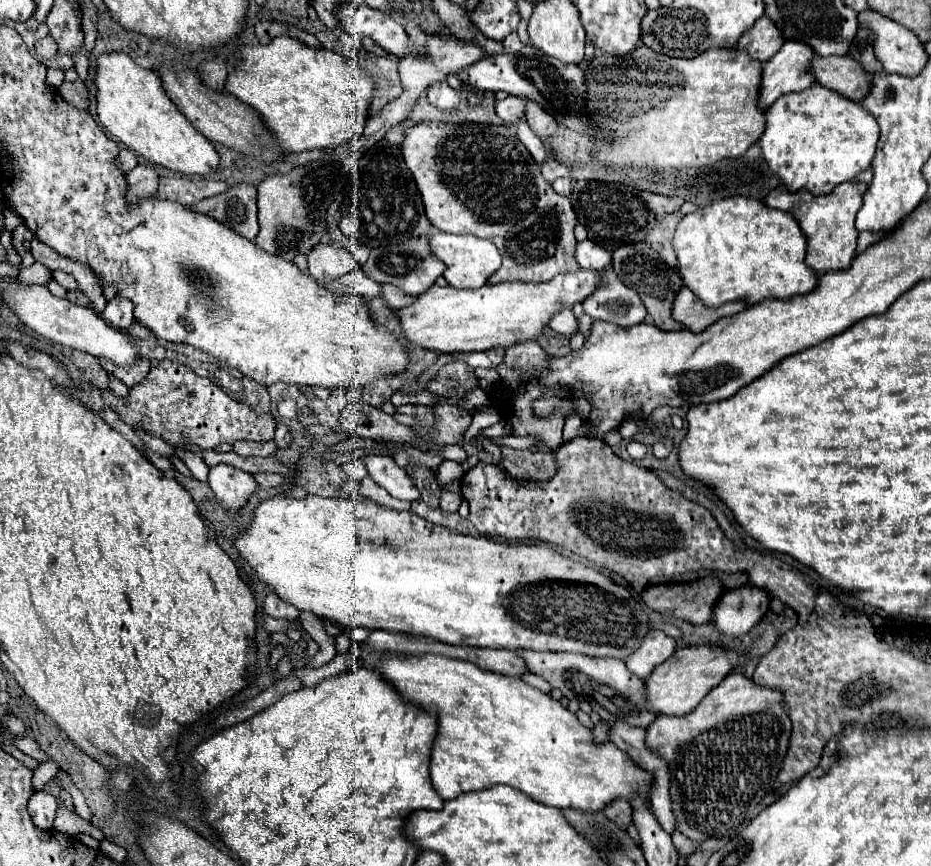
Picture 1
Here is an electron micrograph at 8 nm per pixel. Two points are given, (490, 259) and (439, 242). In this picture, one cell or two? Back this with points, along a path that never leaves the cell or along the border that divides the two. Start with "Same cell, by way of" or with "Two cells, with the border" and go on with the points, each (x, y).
Same cell, by way of (455, 241)

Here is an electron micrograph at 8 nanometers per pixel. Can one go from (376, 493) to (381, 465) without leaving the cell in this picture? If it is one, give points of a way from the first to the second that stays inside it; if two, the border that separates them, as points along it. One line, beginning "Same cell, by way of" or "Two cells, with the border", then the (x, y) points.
Two cells, with the border (367, 476), (370, 476), (378, 485), (380, 485), (380, 487), (386, 489), (386, 491), (392, 497), (395, 497), (400, 501), (411, 502)

